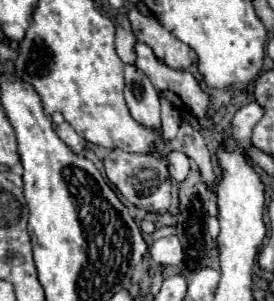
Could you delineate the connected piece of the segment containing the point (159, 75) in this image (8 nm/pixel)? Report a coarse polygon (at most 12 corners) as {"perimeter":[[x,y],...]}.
{"perimeter":[[136,43],[136,67],[160,97],[206,115],[208,95],[192,73],[170,69]]}

